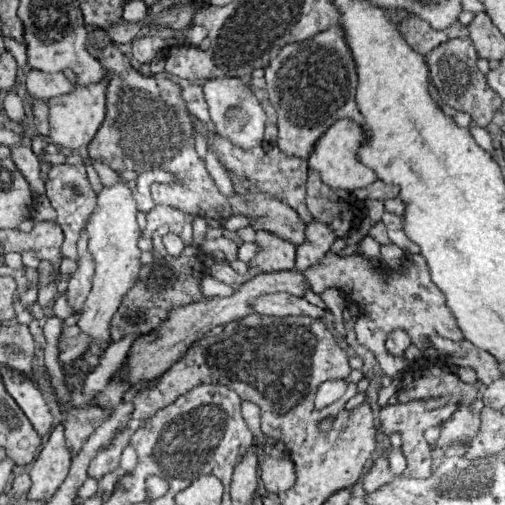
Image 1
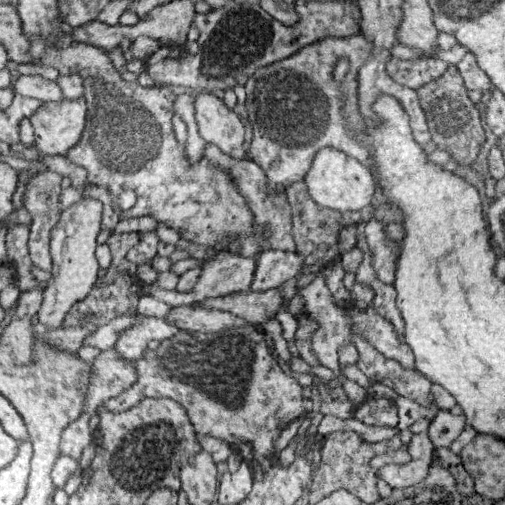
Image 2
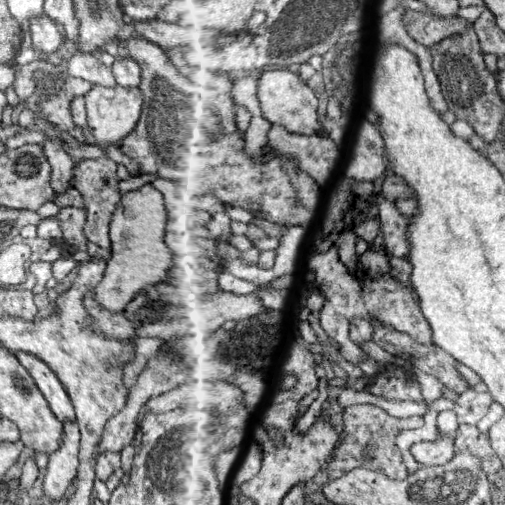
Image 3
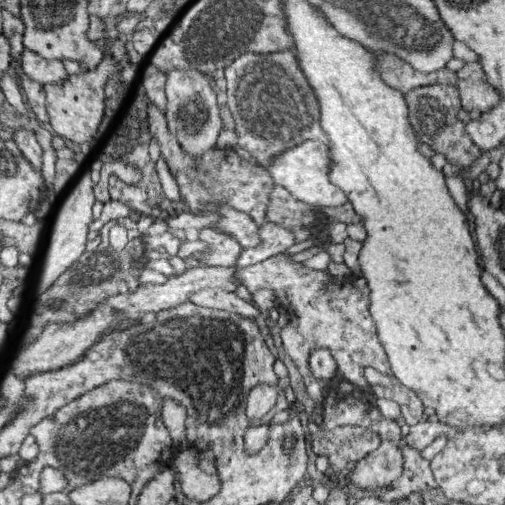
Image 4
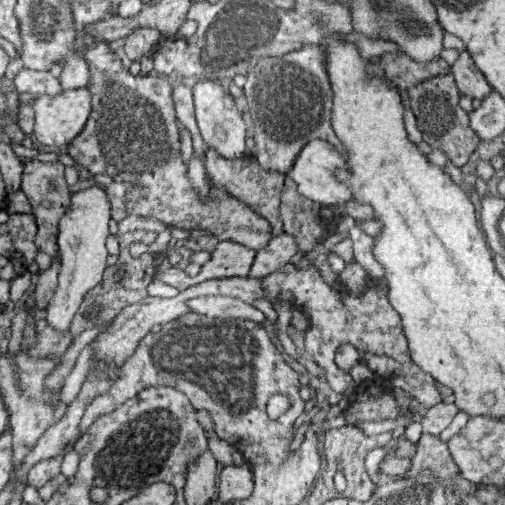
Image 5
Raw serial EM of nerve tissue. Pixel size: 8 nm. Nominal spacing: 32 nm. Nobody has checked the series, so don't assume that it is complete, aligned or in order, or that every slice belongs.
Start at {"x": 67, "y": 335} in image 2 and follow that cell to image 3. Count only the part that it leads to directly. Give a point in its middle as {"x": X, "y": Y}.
{"x": 116, "y": 325}

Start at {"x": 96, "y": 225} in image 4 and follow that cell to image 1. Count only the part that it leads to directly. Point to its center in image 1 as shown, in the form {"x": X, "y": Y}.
{"x": 164, "y": 215}

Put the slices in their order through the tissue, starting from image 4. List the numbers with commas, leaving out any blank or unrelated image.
4, 1, 5, 3, 2

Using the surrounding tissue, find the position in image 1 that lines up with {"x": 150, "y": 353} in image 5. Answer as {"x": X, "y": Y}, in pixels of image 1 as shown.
{"x": 206, "y": 355}

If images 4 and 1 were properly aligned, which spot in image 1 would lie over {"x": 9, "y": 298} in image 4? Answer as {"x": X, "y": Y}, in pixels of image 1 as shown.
{"x": 24, "y": 301}

